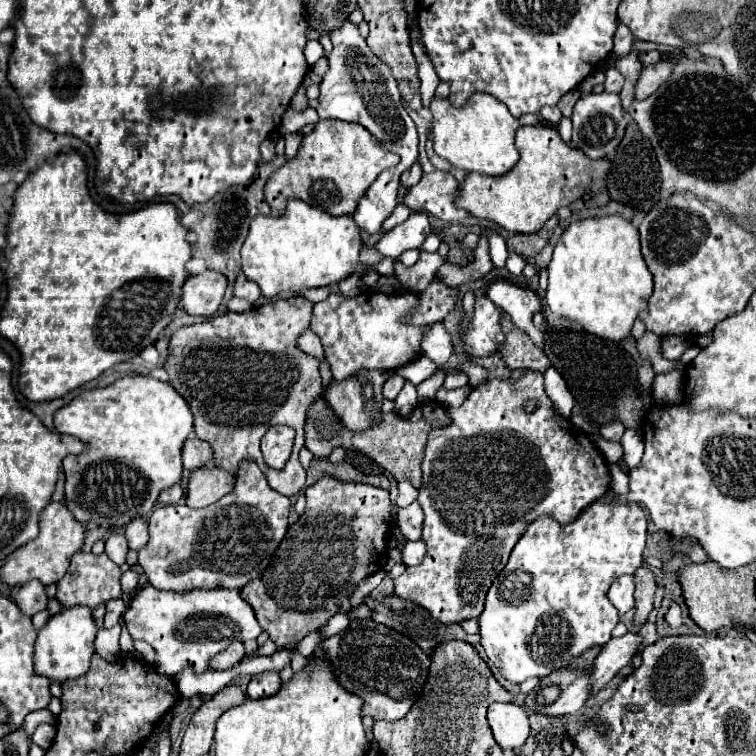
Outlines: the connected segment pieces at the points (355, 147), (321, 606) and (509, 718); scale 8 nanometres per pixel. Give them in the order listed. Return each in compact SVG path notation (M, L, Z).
M320 120L314 130L302 138L298 156L288 160L268 178L264 186L266 202L278 214L284 212L288 198L304 200L306 204L332 216L352 214L358 198L370 188L378 174L390 166L396 166L398 160L398 154L392 154L386 146L376 142L364 126L338 120Z
M322 476L316 484L304 490L306 494L306 512L288 528L282 538L270 566L264 574L248 582L240 596L248 600L254 608L256 618L264 632L270 634L270 640L282 648L290 642L300 642L306 634L322 628L338 612L348 612L352 608L350 594L356 584L382 568L388 560L388 530L392 522L392 504L386 490L370 484L340 482L332 476Z
M494 702L488 706L488 722L494 734L494 740L500 748L520 748L528 734L530 734L530 722L528 714L522 706L516 704L504 704Z

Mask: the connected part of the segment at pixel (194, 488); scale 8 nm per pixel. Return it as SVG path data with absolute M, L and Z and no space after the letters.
M200 468L192 472L188 482L188 496L186 504L190 508L204 508L212 502L220 500L224 494L228 494L234 488L234 474L228 474L226 470L214 468Z

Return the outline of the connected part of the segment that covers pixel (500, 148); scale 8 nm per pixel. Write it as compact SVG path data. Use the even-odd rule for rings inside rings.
M472 94L468 106L460 108L452 106L448 98L434 96L430 102L430 110L434 114L434 150L450 164L462 168L464 172L480 172L488 176L500 176L516 166L518 150L514 146L514 134L520 124L516 118L512 118L510 110L494 96Z

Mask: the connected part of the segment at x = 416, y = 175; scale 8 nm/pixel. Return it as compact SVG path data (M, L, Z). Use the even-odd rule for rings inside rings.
M414 162L414 164L412 164L412 170L406 170L406 172L402 174L400 182L402 182L404 188L410 188L410 186L418 184L420 178L422 178L422 166L420 166L418 162Z

